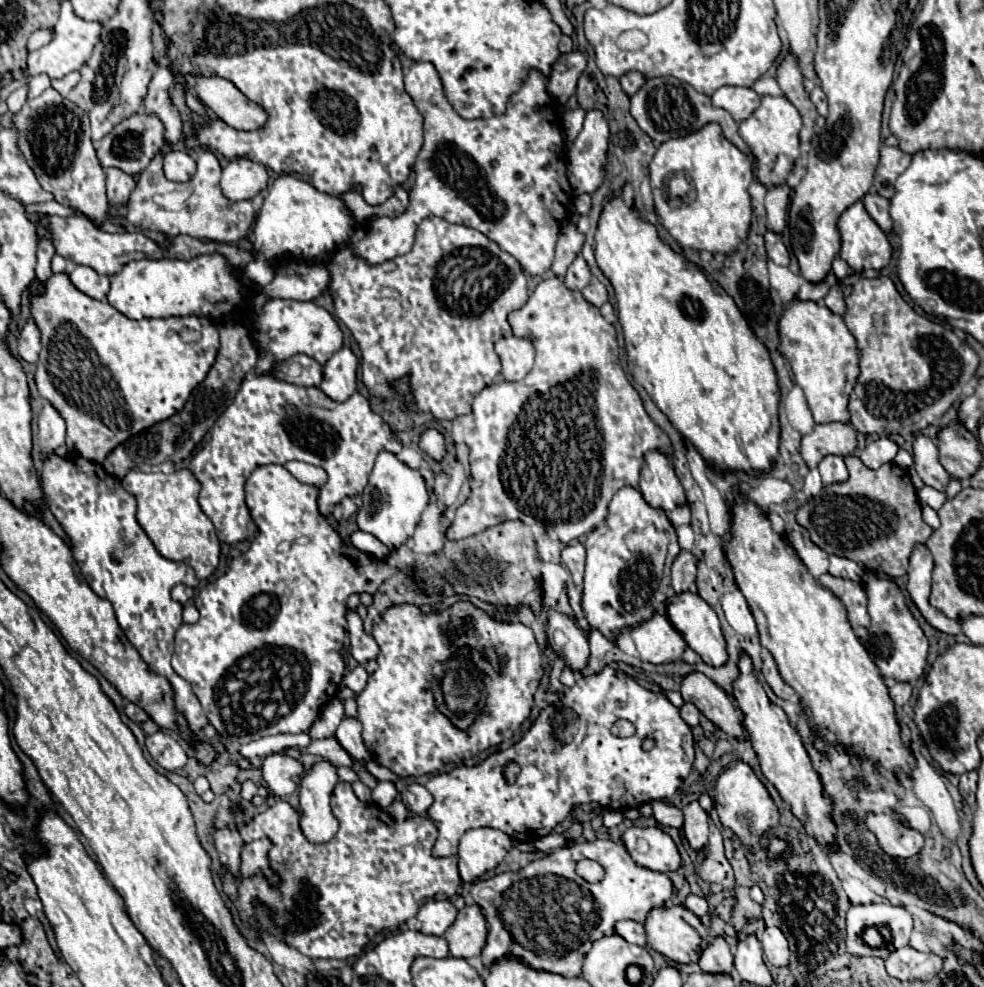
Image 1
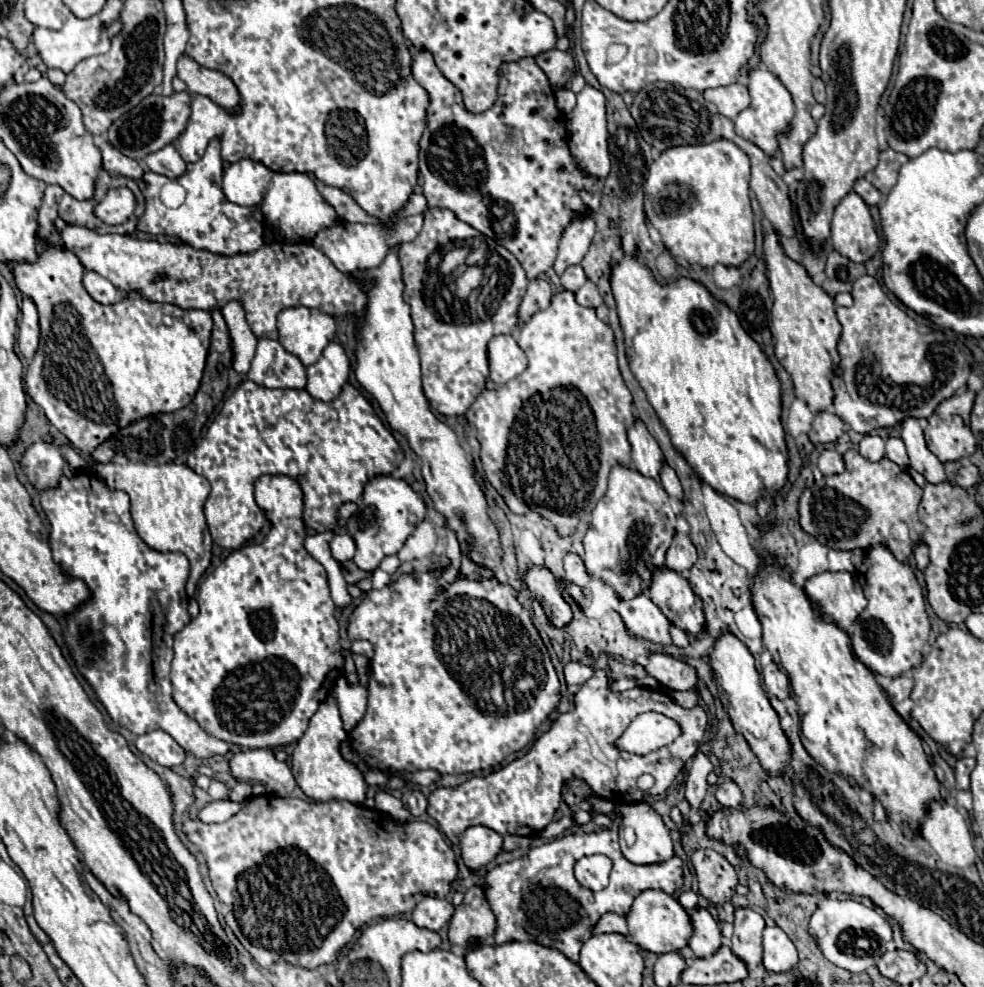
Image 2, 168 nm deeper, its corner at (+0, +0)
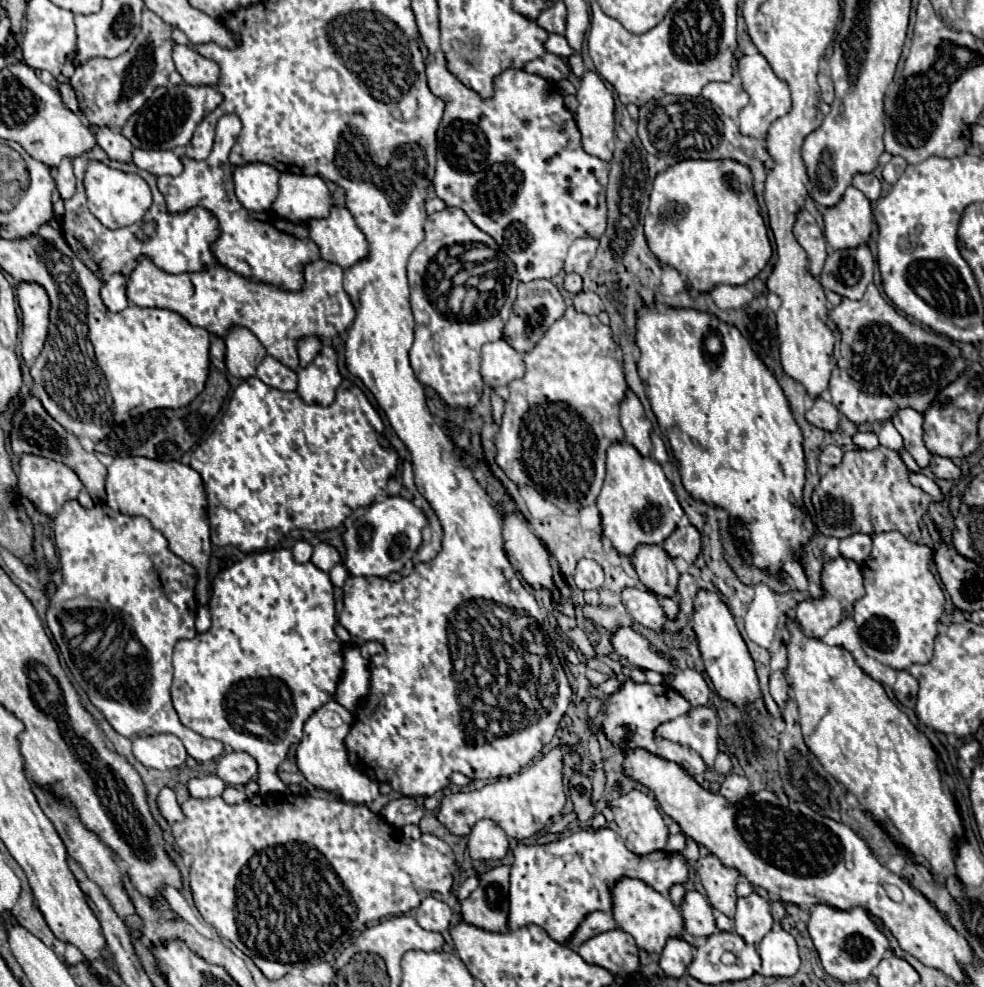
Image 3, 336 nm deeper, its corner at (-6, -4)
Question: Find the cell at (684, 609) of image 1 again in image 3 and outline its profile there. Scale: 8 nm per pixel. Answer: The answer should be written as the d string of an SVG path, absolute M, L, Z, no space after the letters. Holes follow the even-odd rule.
M636 546L632 554L632 566L640 582L656 596L674 596L680 574L676 572L668 552L662 546Z

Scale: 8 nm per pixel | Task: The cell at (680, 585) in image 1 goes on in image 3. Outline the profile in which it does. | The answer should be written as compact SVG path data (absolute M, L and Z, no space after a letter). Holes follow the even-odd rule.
M692 524L678 526L662 542L662 546L670 556L682 556L688 564L692 564L692 560L696 560L696 556L700 554L700 532Z

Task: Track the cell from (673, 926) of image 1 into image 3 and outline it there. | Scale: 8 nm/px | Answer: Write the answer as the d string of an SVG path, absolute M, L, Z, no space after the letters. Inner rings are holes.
M620 878L612 886L612 918L616 926L634 936L636 946L650 952L660 954L666 940L672 936L680 936L684 932L684 920L680 920L680 910L674 902L642 880L636 878Z

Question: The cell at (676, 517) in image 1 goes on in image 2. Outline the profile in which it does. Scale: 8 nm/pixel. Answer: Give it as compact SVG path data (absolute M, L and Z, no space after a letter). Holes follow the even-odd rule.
M664 464L662 472L660 472L660 480L662 480L662 486L664 486L664 490L666 490L666 494L668 494L668 496L674 496L674 498L682 500L682 496L684 496L682 484L680 484L680 480L678 480L676 472L674 472L668 464Z

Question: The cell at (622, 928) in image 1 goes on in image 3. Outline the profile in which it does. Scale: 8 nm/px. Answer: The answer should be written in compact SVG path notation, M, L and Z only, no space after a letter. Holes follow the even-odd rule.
M590 912L590 914L584 916L584 920L580 922L580 926L574 930L574 934L566 942L566 946L578 948L588 938L592 938L592 936L596 936L600 932L614 930L614 928L616 928L616 922L612 920L610 912Z

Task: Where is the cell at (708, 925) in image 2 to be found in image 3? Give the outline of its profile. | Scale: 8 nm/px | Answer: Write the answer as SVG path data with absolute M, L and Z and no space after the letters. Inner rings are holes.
M688 890L678 908L680 908L682 918L684 918L684 930L690 932L692 936L706 938L718 930L714 916L712 916L712 908L700 892Z

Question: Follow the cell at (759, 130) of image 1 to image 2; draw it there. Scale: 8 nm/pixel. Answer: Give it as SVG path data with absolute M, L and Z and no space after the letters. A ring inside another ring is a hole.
M758 68L754 70L750 76L750 96L752 102L746 110L742 110L734 122L738 136L742 136L744 140L754 142L758 148L762 148L768 156L774 156L778 152L778 136L786 134L790 130L790 120L794 118L794 102L790 92L784 88L784 84L766 68Z

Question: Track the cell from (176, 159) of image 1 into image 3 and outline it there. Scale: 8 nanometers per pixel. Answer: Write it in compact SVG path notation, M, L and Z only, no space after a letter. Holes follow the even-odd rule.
M136 148L132 152L132 162L140 170L148 170L154 176L164 176L164 174L178 176L182 172L180 158L170 150L142 150L142 148Z

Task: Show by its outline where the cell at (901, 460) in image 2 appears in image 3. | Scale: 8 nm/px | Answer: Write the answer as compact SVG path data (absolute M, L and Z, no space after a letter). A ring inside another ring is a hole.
M890 420L882 422L882 428L878 430L878 438L880 438L880 444L884 444L884 446L888 446L888 448L892 448L892 450L896 450L896 452L904 446L904 444L902 444L902 440L900 440L898 430L894 428L894 424L892 424Z

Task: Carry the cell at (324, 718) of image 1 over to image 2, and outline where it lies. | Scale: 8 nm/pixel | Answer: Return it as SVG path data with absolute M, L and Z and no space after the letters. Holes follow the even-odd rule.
M328 696L318 712L312 716L308 730L304 736L298 740L294 752L292 752L292 774L302 788L302 792L312 798L314 802L328 802L336 798L336 794L346 794L346 800L362 804L366 798L366 782L364 774L350 762L346 762L338 750L340 742L346 740L348 734L342 728L340 712L338 712L338 702L334 696Z

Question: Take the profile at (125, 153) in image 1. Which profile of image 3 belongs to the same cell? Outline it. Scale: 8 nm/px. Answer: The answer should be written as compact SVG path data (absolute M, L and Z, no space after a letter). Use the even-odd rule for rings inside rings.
M186 82L178 86L162 86L146 100L146 104L134 112L122 128L122 134L132 142L134 148L144 150L172 150L186 146L196 126L222 102L222 94L214 86L190 86Z

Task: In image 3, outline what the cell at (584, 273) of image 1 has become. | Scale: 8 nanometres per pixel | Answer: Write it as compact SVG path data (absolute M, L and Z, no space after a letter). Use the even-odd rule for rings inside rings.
M566 274L566 278L564 278L564 290L572 292L572 294L580 292L582 290L582 278L578 274Z

